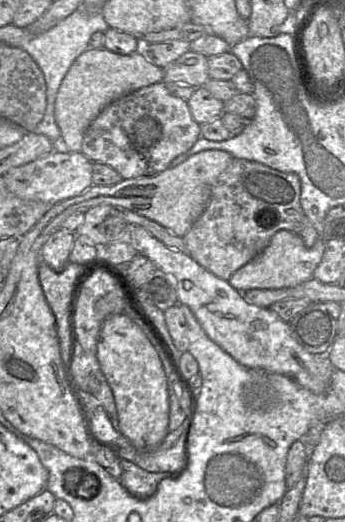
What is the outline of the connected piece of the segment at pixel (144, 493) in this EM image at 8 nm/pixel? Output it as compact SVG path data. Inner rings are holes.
M120 458L120 465L122 468L120 482L131 495L139 499L148 499L153 496L163 479L175 478L173 474L146 471L123 458Z

